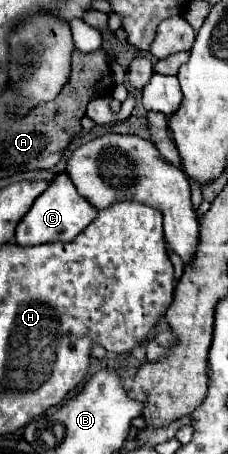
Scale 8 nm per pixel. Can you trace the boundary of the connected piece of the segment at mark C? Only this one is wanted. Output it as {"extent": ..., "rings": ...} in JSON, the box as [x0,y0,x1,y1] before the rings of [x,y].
{"extent":[16,173,98,247],"rings":[[[60,173],[50,183],[50,187],[34,201],[28,215],[20,221],[16,229],[16,243],[26,247],[26,245],[52,243],[52,241],[72,241],[80,231],[84,231],[96,219],[96,215],[98,211],[82,195],[78,195],[68,173]]]}

